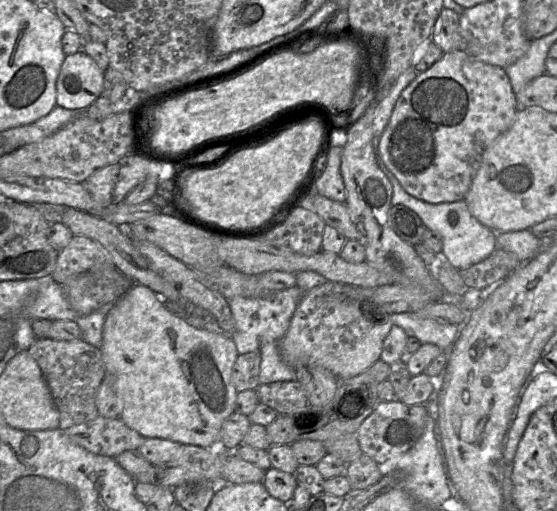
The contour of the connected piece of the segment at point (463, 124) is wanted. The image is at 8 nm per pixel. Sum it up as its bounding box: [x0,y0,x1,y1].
[379,50,518,204]

